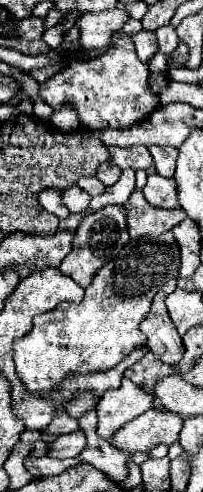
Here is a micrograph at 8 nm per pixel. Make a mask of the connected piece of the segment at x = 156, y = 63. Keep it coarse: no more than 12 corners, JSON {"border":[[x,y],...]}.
{"border":[[157,51],[149,61],[151,73],[167,73],[167,57]]}

